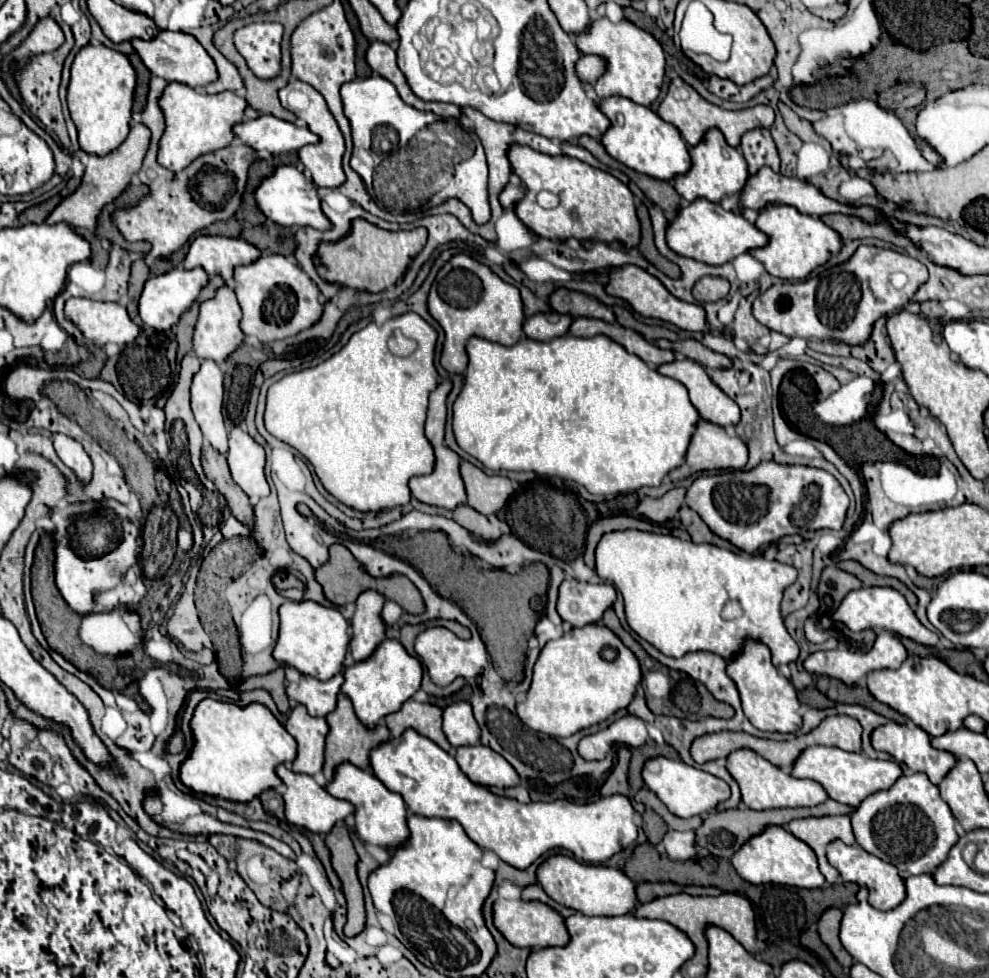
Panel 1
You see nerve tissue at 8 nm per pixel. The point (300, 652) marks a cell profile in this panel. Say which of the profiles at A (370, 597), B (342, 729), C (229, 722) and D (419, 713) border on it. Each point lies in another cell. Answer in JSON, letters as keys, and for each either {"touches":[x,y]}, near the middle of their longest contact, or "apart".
{"A":{"touches":[350,636]},"B":"apart","C":"apart","D":"apart"}

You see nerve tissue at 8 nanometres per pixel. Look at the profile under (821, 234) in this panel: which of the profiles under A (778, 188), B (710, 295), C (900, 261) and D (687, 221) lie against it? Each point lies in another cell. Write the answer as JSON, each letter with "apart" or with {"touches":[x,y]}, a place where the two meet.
{"A":{"touches":[789,205]},"B":"apart","C":{"touches":[795,280]},"D":{"touches":[764,234]}}

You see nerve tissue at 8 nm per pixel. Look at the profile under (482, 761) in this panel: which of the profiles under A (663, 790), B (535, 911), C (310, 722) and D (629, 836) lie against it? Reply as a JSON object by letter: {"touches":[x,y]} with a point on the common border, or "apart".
{"A":"apart","B":"apart","C":"apart","D":{"touches":[467,775]}}

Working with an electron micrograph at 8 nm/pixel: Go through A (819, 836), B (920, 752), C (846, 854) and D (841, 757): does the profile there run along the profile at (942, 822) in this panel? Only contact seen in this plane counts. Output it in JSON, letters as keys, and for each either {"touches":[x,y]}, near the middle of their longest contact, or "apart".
{"A":{"touches":[851,828]},"B":{"touches":[925,775]},"C":{"touches":[880,859]},"D":{"touches":[879,790]}}

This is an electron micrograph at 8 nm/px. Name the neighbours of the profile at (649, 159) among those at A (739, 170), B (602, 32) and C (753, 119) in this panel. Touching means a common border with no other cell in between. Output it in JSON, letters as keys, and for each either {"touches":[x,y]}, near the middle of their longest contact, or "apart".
{"A":{"touches":[689,166]},"B":{"touches":[626,98]},"C":{"touches":[674,126]}}

